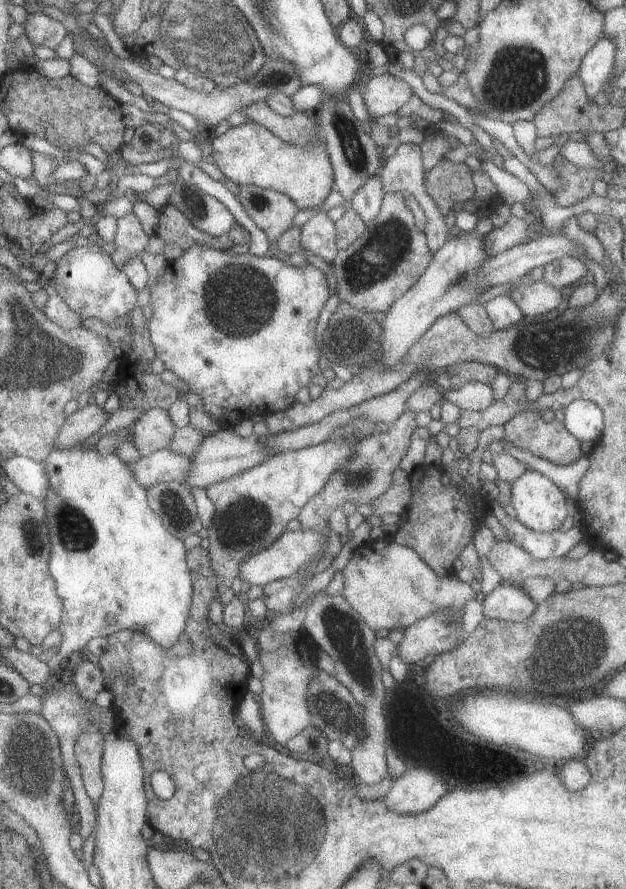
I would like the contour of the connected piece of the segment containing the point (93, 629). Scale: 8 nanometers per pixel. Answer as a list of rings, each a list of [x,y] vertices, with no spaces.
[[[83,445],[69,449],[53,448],[41,464],[47,484],[41,502],[50,545],[46,568],[62,607],[60,625],[56,629],[60,644],[57,652],[46,661],[49,680],[57,664],[78,657],[88,640],[94,637],[107,637],[122,629],[140,631],[164,650],[181,640],[192,598],[186,550],[149,509],[146,488],[133,479],[128,464],[114,453],[101,455],[95,447]]]

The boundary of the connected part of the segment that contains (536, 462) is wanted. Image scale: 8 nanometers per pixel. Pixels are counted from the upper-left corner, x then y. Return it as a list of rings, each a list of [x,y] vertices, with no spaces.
[[[503,438],[500,440],[500,444],[502,453],[523,463],[527,469],[545,476],[557,486],[557,489],[561,492],[564,491],[569,500],[576,500],[579,480],[588,468],[587,455],[581,454],[573,463],[567,465],[555,465],[530,454],[528,451],[515,447]]]

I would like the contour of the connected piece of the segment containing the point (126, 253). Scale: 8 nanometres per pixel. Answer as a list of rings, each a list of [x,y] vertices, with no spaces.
[[[133,214],[119,216],[116,219],[113,241],[115,250],[110,255],[113,264],[121,268],[128,259],[134,256],[138,257],[138,254],[144,251],[148,238]]]

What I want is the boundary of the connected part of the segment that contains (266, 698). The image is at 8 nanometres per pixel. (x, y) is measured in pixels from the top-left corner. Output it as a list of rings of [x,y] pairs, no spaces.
[[[287,640],[283,642],[279,648],[271,650],[271,652],[263,652],[258,650],[257,662],[263,668],[261,674],[261,693],[257,696],[261,721],[265,724],[265,730],[269,732],[269,736],[278,745],[283,745],[289,738],[293,738],[311,725],[311,716],[307,710],[307,702],[305,702],[305,692],[307,692],[307,684],[313,678],[317,667],[311,662],[301,662],[301,656],[297,654],[296,640]]]

